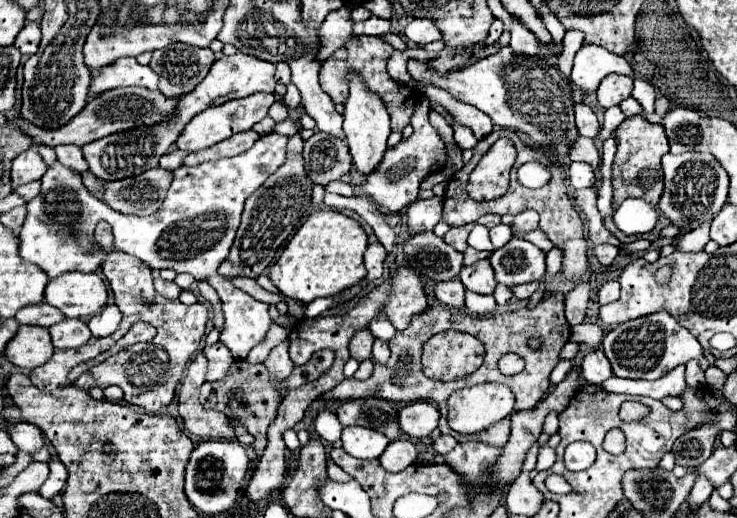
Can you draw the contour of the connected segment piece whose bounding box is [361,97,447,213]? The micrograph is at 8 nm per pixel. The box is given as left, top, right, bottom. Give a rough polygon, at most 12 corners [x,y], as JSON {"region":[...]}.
{"region":[[417,105],[415,129],[361,183],[389,213],[417,199],[443,169],[445,143]]}

